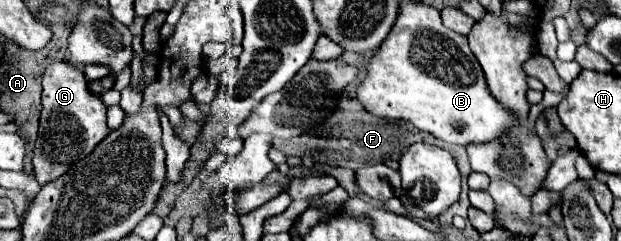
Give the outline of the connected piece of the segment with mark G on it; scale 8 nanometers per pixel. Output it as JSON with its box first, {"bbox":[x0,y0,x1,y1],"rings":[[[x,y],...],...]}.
{"bbox":[33,60,107,186],"rings":[[[53,60],[43,74],[43,110],[39,120],[39,138],[33,150],[33,174],[43,186],[65,174],[75,162],[93,152],[93,148],[107,136],[105,104],[99,96],[89,92],[89,80],[83,70],[65,60]]]}

